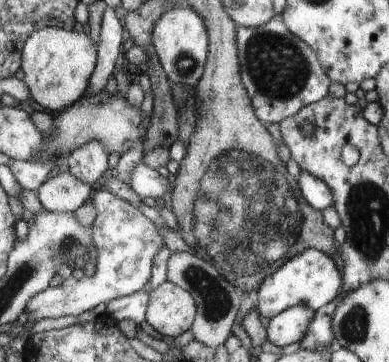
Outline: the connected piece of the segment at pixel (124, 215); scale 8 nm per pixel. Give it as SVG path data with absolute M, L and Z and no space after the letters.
M107 189L99 191L90 199L97 210L92 223L94 246L97 249L96 271L93 277L84 276L77 280L71 277L55 288L47 288L30 299L26 305L28 319L35 323L45 317L81 315L99 303L109 303L114 299L141 291L151 277L153 257L163 247L163 237L159 235L153 221L149 221L131 203L123 201Z

